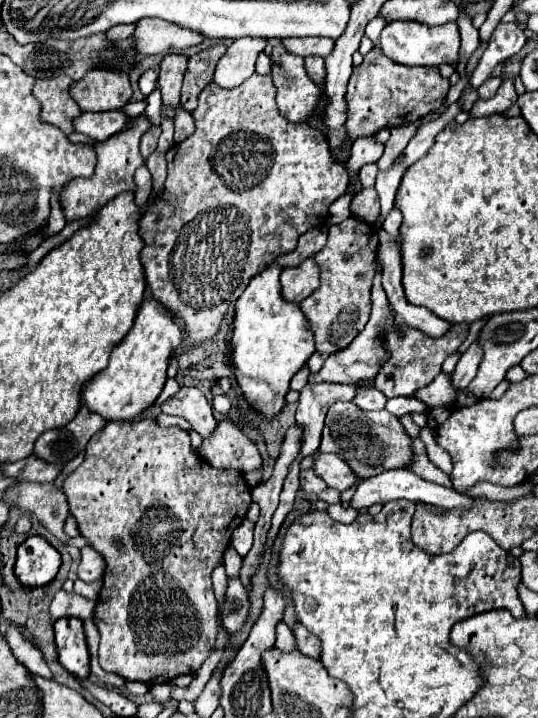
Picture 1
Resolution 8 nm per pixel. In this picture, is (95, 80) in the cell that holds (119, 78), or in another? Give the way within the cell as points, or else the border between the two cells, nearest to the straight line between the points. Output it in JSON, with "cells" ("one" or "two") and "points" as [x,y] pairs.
{"cells":"one","points":[[97,78]]}

